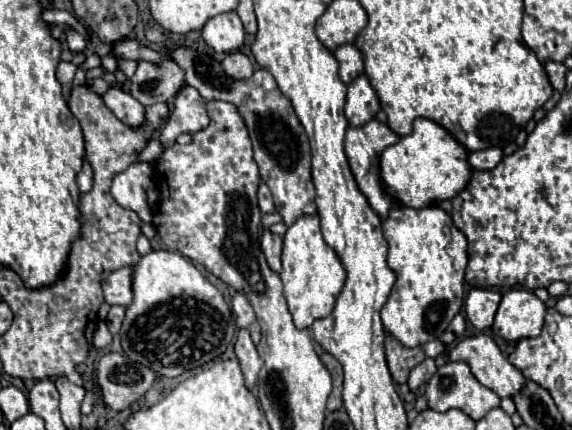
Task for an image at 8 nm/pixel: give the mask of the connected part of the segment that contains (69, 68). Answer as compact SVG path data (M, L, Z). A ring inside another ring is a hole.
M59 63L57 67L57 79L63 85L63 99L69 99L71 89L73 89L73 75L75 75L77 67L73 63Z

